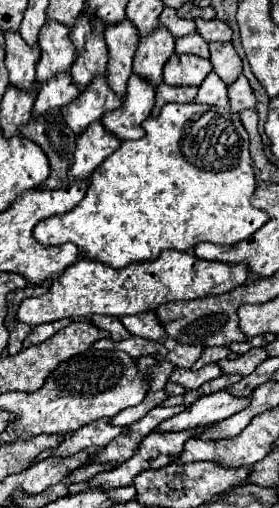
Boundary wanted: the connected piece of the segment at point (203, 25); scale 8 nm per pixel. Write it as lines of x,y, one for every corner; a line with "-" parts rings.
196,18
196,26
198,26
198,34
206,42
228,42
232,38
230,26
218,18
212,18
212,20

